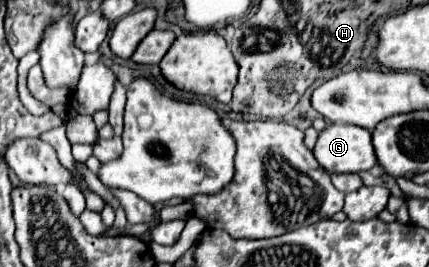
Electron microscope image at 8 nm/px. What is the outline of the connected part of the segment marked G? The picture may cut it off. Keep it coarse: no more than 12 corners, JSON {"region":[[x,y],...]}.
{"region":[[330,124],[314,158],[330,174],[370,170],[372,134]]}

